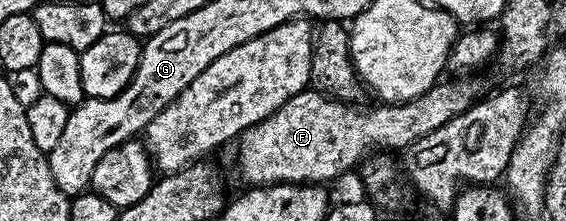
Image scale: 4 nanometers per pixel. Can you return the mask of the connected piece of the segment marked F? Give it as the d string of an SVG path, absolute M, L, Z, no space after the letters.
M446 82L426 90L420 98L412 102L379 104L376 110L355 110L352 103L340 102L314 88L294 94L281 108L277 108L266 120L244 130L237 139L239 145L239 174L252 187L273 186L281 182L296 184L327 184L330 178L339 178L346 170L360 165L372 152L402 151L412 142L419 142L429 132L441 128L458 114L464 114L475 105L480 97L479 86L475 82Z

